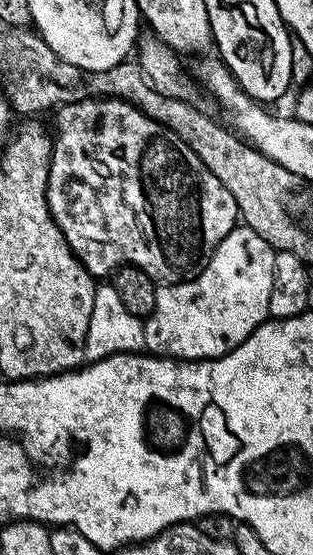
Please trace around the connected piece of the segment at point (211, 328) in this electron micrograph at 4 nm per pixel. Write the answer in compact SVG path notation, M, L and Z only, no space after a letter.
M236 226L232 232L225 234L217 246L217 250L211 255L211 261L201 270L199 276L194 276L191 280L185 280L182 284L164 284L156 287L157 302L151 316L146 317L144 323L144 349L148 353L156 356L169 356L173 360L216 360L218 356L223 356L230 352L235 345L245 342L263 324L263 321L269 316L269 294L273 294L273 262L275 261L276 251L257 230L246 226Z

